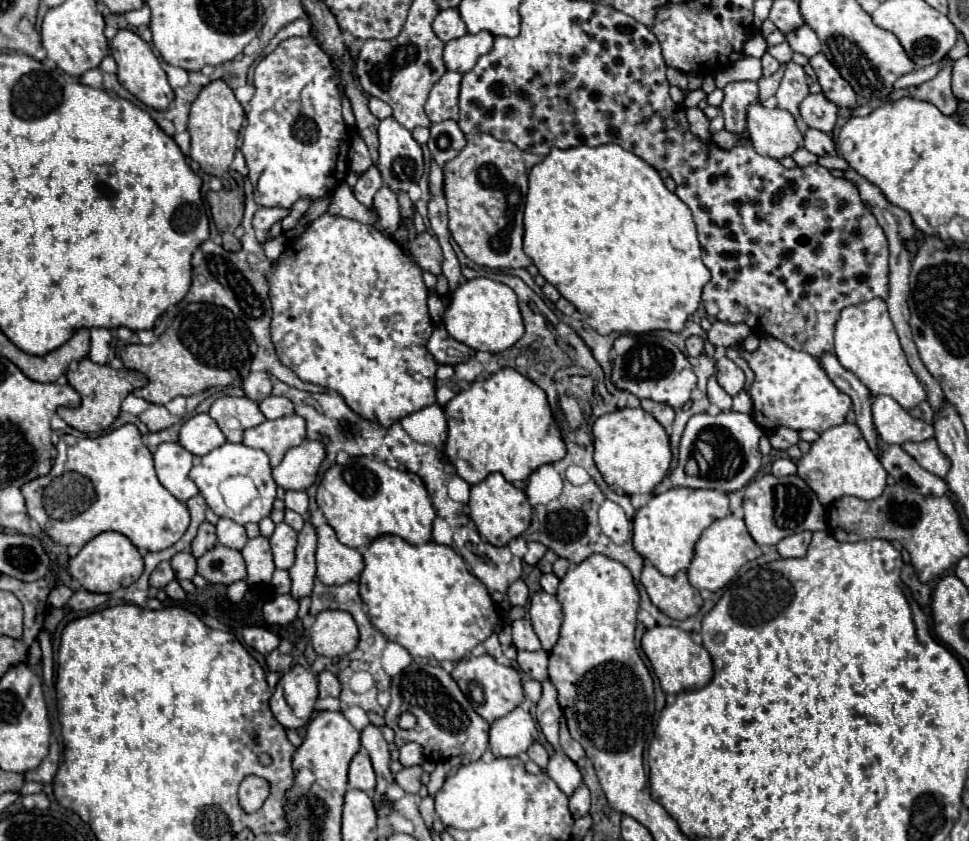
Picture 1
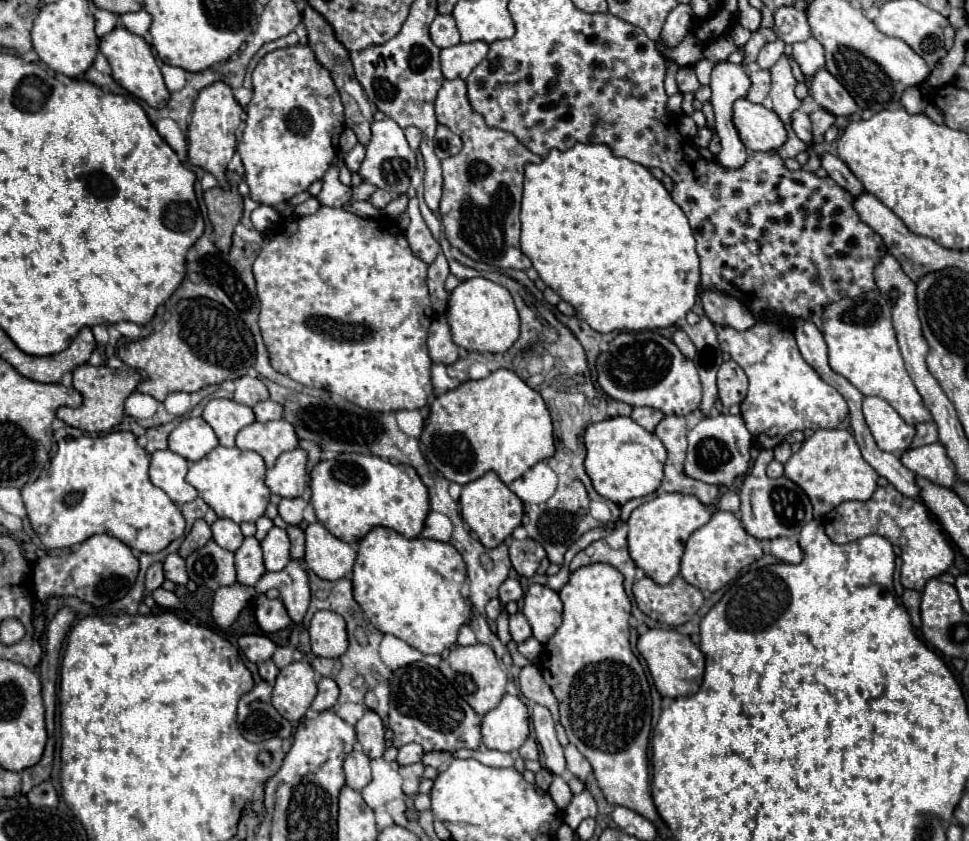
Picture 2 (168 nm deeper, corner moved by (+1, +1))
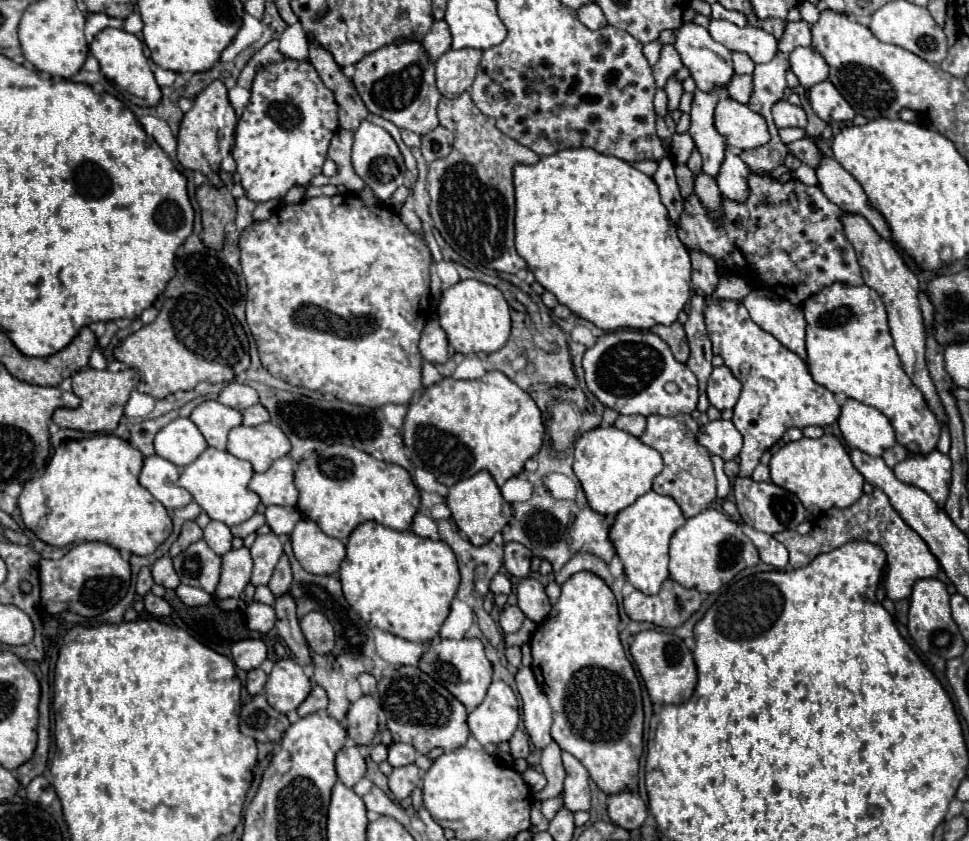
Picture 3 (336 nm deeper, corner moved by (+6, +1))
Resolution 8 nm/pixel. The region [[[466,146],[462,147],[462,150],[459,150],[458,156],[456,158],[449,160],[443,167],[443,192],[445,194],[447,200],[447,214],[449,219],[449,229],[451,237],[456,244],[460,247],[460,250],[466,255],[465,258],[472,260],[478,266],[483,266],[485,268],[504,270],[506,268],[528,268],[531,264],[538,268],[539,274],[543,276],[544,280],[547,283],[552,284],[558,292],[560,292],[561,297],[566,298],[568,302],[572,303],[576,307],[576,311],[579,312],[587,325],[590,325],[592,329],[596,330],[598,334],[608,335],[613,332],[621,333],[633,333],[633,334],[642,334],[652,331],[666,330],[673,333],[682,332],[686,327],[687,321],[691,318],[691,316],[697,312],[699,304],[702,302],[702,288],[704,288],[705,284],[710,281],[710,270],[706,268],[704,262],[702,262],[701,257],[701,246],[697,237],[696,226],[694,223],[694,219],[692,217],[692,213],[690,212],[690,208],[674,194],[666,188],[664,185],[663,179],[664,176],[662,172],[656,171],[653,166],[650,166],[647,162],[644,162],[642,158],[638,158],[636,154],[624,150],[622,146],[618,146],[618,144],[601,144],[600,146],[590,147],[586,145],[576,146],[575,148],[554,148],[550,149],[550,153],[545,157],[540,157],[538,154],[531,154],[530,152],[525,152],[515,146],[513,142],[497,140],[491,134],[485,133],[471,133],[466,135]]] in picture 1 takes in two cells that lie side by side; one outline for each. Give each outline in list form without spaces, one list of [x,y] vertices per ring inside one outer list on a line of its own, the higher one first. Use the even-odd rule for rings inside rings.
[[[471,133],[466,135],[466,146],[462,147],[462,150],[459,150],[458,156],[456,158],[449,160],[443,167],[443,192],[447,200],[447,214],[449,219],[449,229],[451,237],[456,244],[460,247],[460,250],[466,255],[465,258],[472,260],[478,266],[483,266],[485,268],[504,270],[506,268],[528,268],[532,263],[532,260],[529,256],[524,253],[523,250],[523,234],[524,234],[524,225],[523,225],[523,214],[526,203],[526,194],[528,192],[528,174],[529,170],[532,169],[535,164],[539,164],[543,157],[540,157],[538,154],[531,154],[530,152],[525,152],[515,146],[513,142],[497,140],[491,134],[485,133]]]
[[[601,144],[590,147],[586,145],[575,148],[554,148],[543,157],[539,164],[529,170],[528,192],[523,214],[523,250],[538,268],[539,274],[547,283],[552,284],[561,297],[576,307],[587,325],[596,330],[598,334],[608,335],[613,332],[642,334],[652,331],[666,330],[673,333],[682,332],[687,321],[697,312],[702,302],[702,288],[710,281],[710,270],[706,268],[701,257],[701,246],[697,237],[696,226],[690,208],[666,188],[662,172],[656,171],[653,166],[638,158],[636,154],[624,150],[618,144]]]

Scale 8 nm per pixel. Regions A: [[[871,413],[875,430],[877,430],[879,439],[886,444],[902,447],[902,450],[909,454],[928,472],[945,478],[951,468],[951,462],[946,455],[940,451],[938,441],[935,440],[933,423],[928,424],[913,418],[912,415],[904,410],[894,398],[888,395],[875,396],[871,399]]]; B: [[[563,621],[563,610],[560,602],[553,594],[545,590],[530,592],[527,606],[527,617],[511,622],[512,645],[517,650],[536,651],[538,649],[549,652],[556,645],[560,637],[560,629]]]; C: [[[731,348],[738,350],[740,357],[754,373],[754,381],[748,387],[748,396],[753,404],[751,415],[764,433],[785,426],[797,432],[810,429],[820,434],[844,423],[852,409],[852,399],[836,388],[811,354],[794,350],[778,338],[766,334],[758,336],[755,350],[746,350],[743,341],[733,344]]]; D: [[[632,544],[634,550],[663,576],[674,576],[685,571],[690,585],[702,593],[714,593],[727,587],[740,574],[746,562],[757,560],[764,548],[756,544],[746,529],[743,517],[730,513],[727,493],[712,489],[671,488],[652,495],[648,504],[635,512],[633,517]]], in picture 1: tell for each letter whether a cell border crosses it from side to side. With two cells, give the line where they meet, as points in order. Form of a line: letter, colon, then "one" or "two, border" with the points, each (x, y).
A: two, border (934, 437), (928, 437), (922, 441), (906, 441), (900, 446)
B: two, border (527, 615), (533, 631), (539, 639), (541, 648)
C: one
D: two, border (730, 513), (716, 519), (697, 538), (693, 547), (693, 555), (685, 571)

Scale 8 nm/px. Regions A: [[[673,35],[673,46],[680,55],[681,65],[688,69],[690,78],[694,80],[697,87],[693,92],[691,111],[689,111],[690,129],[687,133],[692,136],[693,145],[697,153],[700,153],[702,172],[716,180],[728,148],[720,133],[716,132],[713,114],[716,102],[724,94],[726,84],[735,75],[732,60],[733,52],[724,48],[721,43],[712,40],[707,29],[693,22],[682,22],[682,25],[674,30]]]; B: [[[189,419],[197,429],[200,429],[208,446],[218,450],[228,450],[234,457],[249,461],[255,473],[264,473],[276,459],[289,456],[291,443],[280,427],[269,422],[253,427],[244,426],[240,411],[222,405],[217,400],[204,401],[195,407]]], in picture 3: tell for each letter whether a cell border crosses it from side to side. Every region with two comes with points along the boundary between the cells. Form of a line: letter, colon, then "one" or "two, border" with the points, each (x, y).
A: two, border (697, 88), (707, 90), (716, 84), (723, 88)
B: two, border (241, 425), (235, 426), (227, 433), (227, 449)

